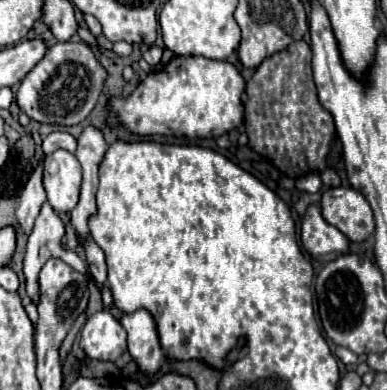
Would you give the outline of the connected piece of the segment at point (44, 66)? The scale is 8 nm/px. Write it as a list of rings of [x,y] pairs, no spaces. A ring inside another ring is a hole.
[[[57,42],[47,48],[43,60],[21,80],[17,104],[37,122],[73,126],[91,114],[103,92],[105,80],[107,72],[87,42]]]

